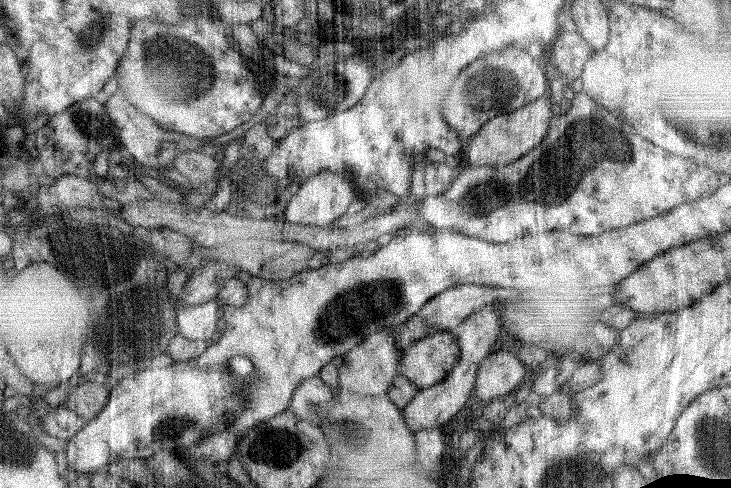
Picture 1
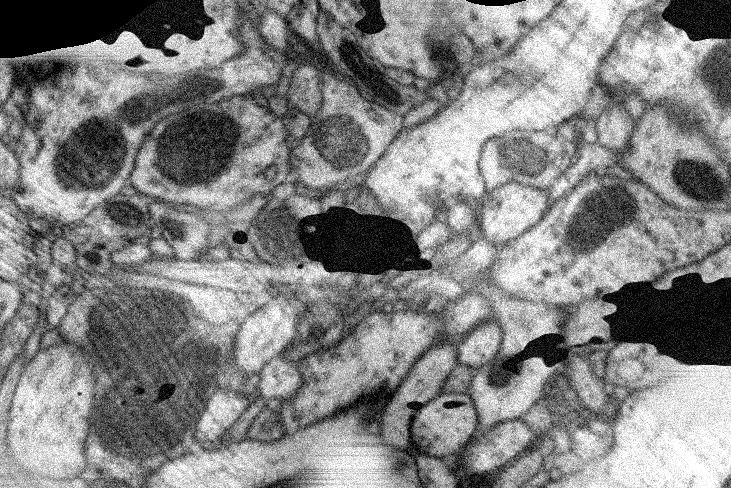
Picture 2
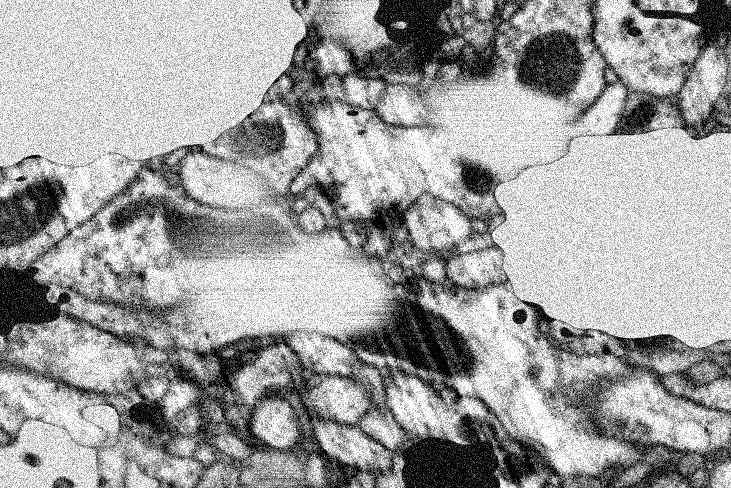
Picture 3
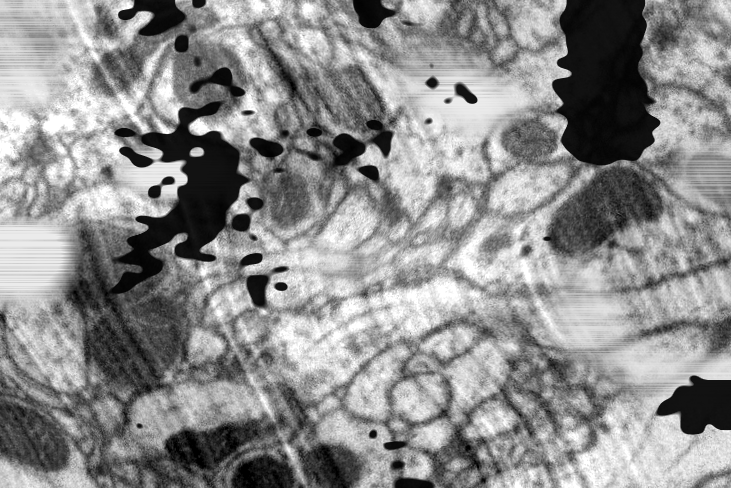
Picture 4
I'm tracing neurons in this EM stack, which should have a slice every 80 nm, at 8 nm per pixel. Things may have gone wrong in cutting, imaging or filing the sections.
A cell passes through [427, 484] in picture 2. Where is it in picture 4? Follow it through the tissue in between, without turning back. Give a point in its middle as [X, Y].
[418, 468]

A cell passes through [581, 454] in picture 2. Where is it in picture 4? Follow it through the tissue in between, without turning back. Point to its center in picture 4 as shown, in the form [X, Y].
[568, 440]

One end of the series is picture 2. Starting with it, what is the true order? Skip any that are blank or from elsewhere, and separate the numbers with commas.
2, 4, 1, 3

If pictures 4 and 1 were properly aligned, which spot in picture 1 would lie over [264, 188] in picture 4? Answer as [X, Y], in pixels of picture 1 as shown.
[225, 168]

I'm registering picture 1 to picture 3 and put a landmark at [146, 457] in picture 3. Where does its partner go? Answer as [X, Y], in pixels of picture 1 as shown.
[640, 378]

